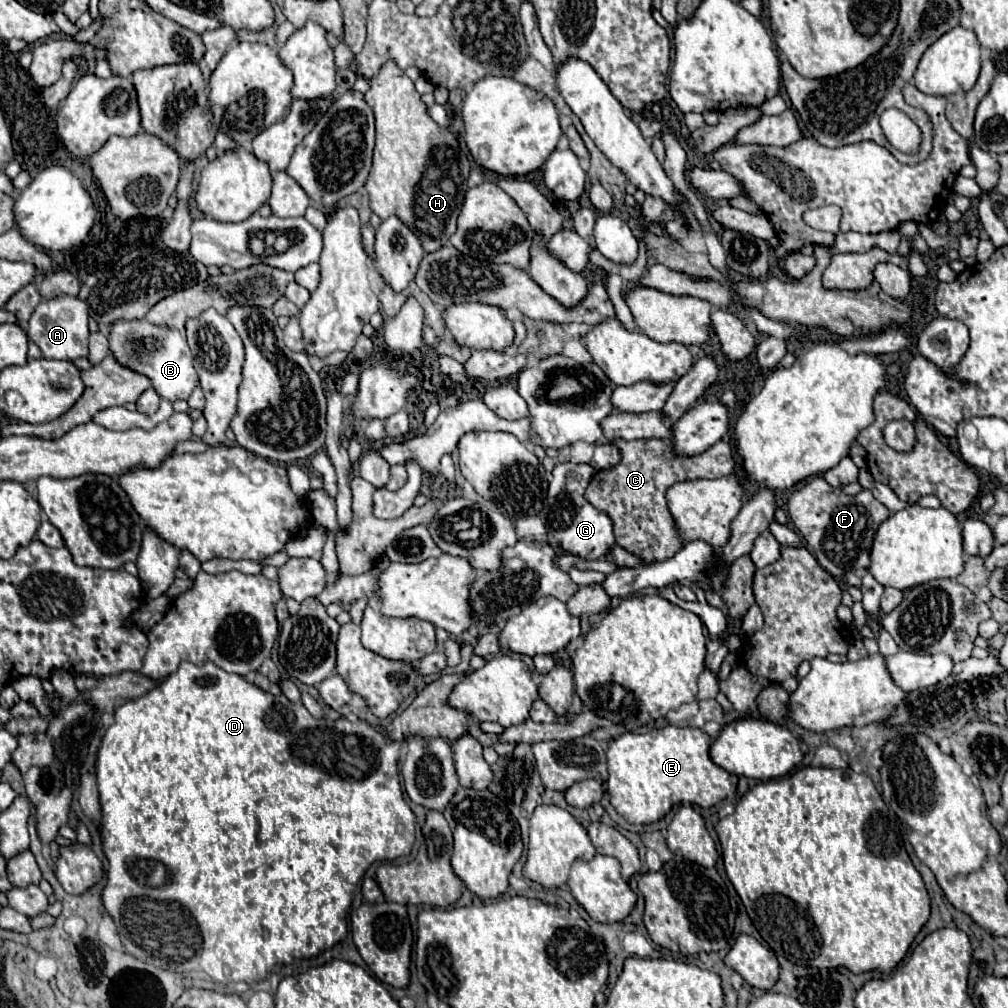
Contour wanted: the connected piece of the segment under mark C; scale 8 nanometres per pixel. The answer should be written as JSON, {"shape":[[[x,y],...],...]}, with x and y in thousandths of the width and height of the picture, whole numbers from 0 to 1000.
{"shape":[[[610,436],[608,441],[616,447],[616,457],[610,463],[592,467],[588,471],[580,495],[584,495],[588,503],[600,507],[606,513],[610,521],[610,537],[618,545],[634,551],[638,559],[646,559],[648,555],[664,555],[664,551],[670,551],[678,541],[668,511],[662,505],[662,485],[682,475],[711,475],[717,471],[725,471],[729,467],[725,439],[713,438],[699,449],[686,453],[672,451],[668,447],[668,438],[664,436]]]}

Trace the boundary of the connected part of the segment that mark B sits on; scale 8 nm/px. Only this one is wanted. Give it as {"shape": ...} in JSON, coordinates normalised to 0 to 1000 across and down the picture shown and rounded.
{"shape":[[[132,316],[132,318],[114,318],[110,320],[108,328],[108,350],[114,354],[114,358],[138,372],[144,372],[152,386],[166,398],[178,398],[186,396],[189,388],[197,382],[195,368],[191,364],[191,352],[188,352],[188,342],[184,340],[184,332],[176,326],[162,324],[162,322],[150,322],[144,316]]]}

